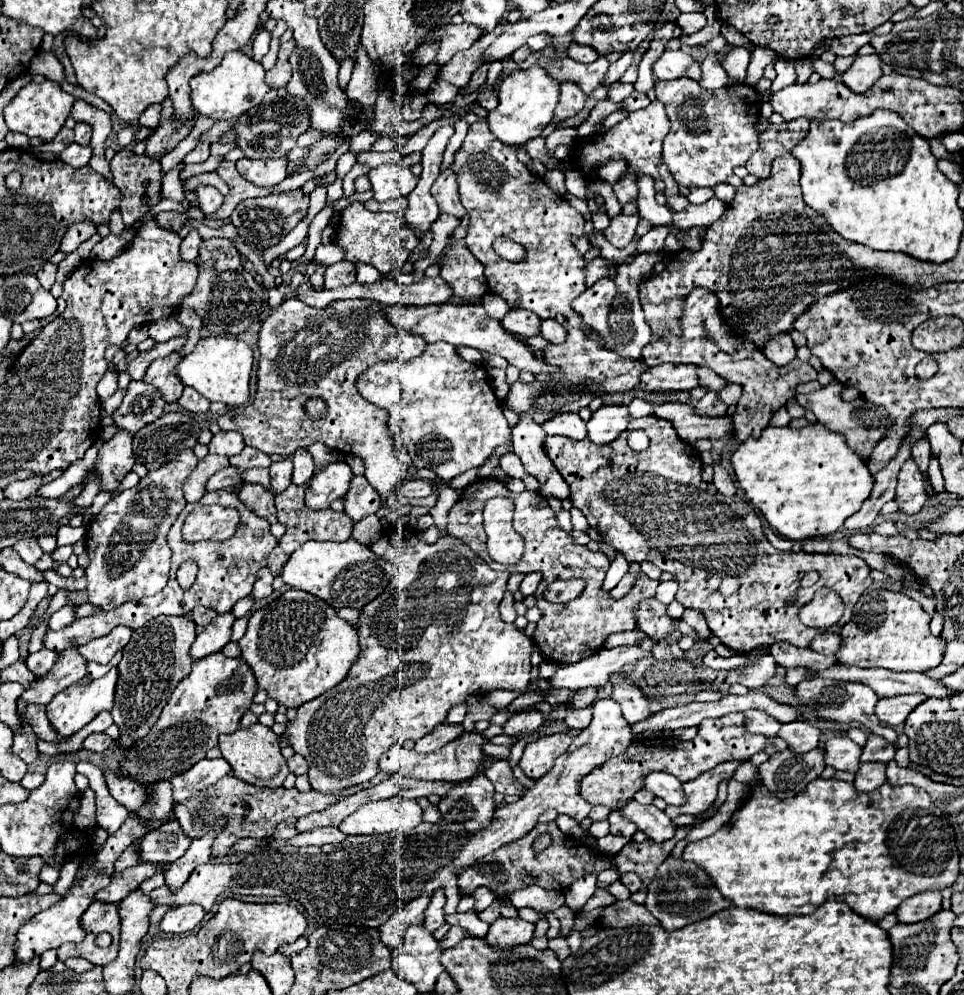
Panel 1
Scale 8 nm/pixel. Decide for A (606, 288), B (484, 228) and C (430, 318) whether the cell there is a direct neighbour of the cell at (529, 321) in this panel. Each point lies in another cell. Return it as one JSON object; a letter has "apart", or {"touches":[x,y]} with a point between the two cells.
{"A":"apart","B":{"touches":[526,309]},"C":{"touches":[505,328]}}

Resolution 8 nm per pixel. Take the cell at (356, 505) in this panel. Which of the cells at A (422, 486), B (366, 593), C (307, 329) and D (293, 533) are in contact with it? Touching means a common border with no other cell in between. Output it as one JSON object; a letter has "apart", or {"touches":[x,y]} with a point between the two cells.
{"A":"apart","B":"apart","C":{"touches":[373,488]},"D":{"touches":[348,517]}}

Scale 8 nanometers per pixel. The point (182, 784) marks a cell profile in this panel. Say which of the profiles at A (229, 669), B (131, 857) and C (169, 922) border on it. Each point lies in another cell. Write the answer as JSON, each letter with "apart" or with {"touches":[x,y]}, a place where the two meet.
{"A":{"touches":[188,769]},"B":"apart","C":"apart"}

